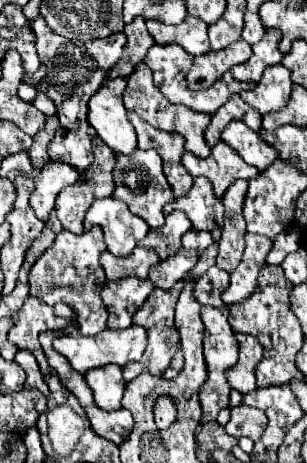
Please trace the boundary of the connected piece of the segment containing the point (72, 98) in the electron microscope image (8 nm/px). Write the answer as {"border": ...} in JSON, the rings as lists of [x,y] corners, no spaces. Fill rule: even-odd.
{"border":[[[38,17],[32,23],[34,35],[36,35],[36,51],[40,57],[40,63],[46,67],[46,97],[50,97],[56,105],[56,115],[60,119],[60,129],[54,137],[54,141],[48,145],[48,155],[52,161],[64,161],[74,165],[80,173],[90,167],[92,163],[92,139],[88,135],[88,101],[90,97],[104,85],[108,79],[110,69],[120,61],[122,47],[126,43],[124,33],[110,35],[106,39],[94,39],[88,43],[72,43],[66,41],[60,35],[56,35],[44,21]]]}

